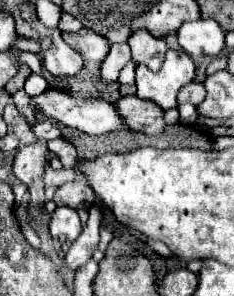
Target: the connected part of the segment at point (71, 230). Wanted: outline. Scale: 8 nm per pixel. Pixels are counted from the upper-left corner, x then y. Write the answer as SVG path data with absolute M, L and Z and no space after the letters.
M60 206L52 212L50 216L50 234L54 240L60 242L72 242L78 238L82 226L80 226L80 218L76 214L76 210L68 208L68 206Z

